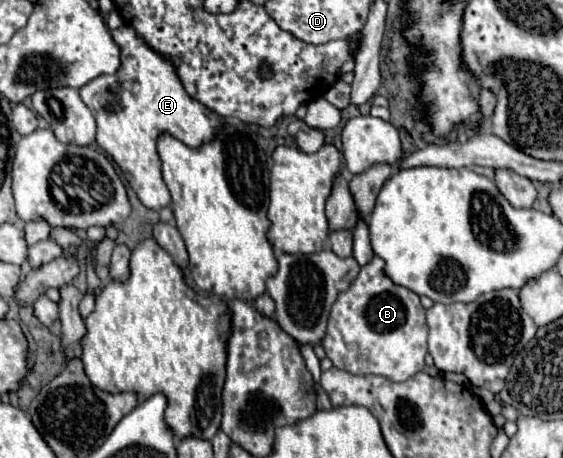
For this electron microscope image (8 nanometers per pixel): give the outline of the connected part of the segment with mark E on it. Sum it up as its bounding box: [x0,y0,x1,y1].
[79,29,219,211]

